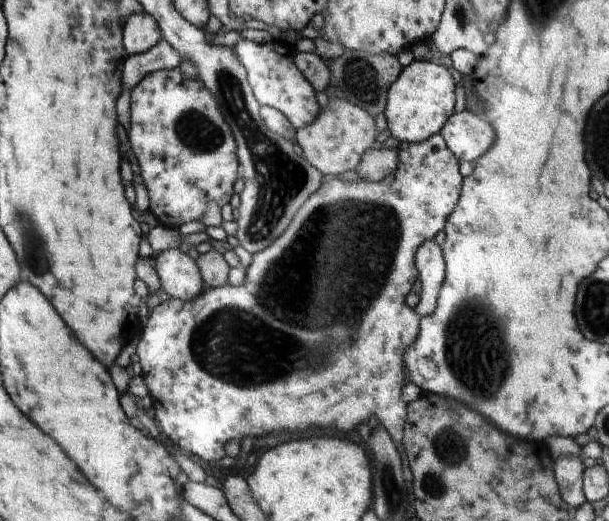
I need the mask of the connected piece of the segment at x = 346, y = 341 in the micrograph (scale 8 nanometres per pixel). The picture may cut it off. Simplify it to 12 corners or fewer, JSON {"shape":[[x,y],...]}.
{"shape":[[463,176],[327,177],[241,286],[169,298],[137,367],[159,430],[375,414],[401,446],[405,296]]}

